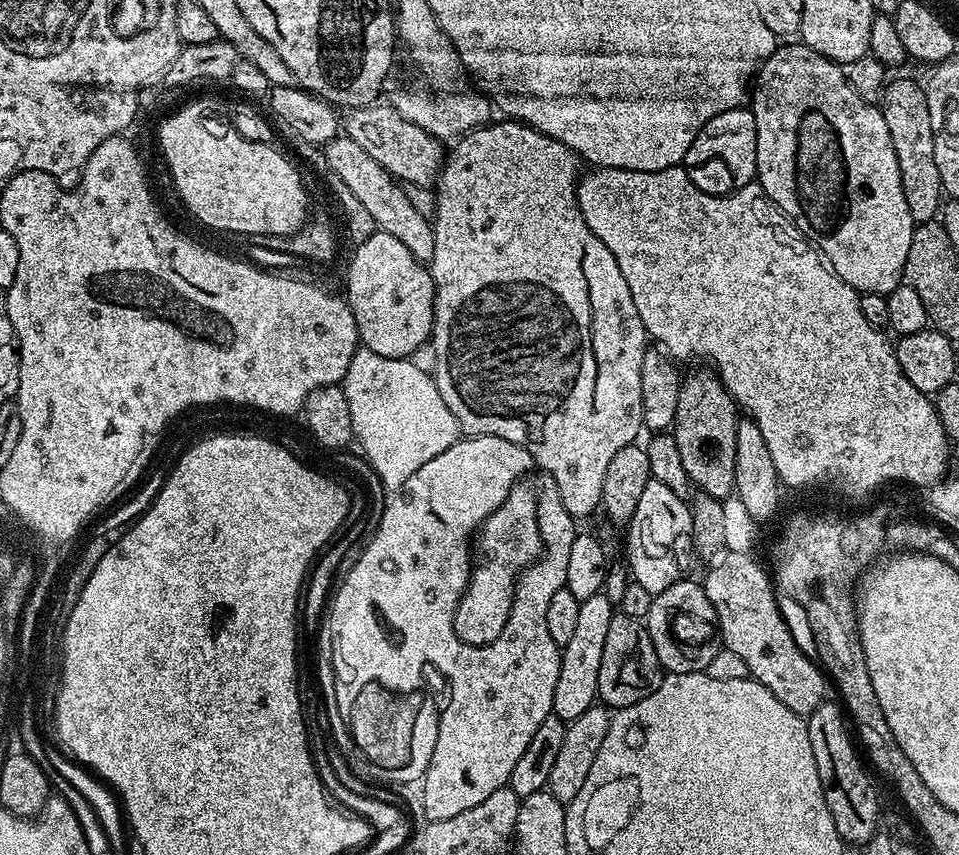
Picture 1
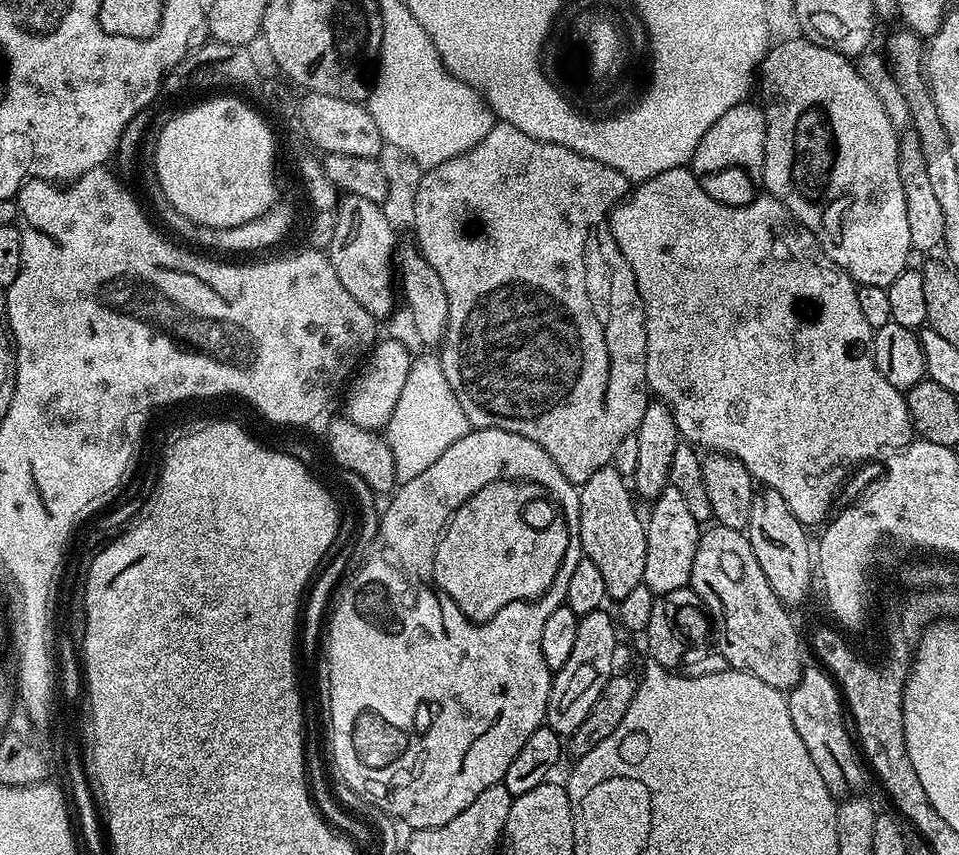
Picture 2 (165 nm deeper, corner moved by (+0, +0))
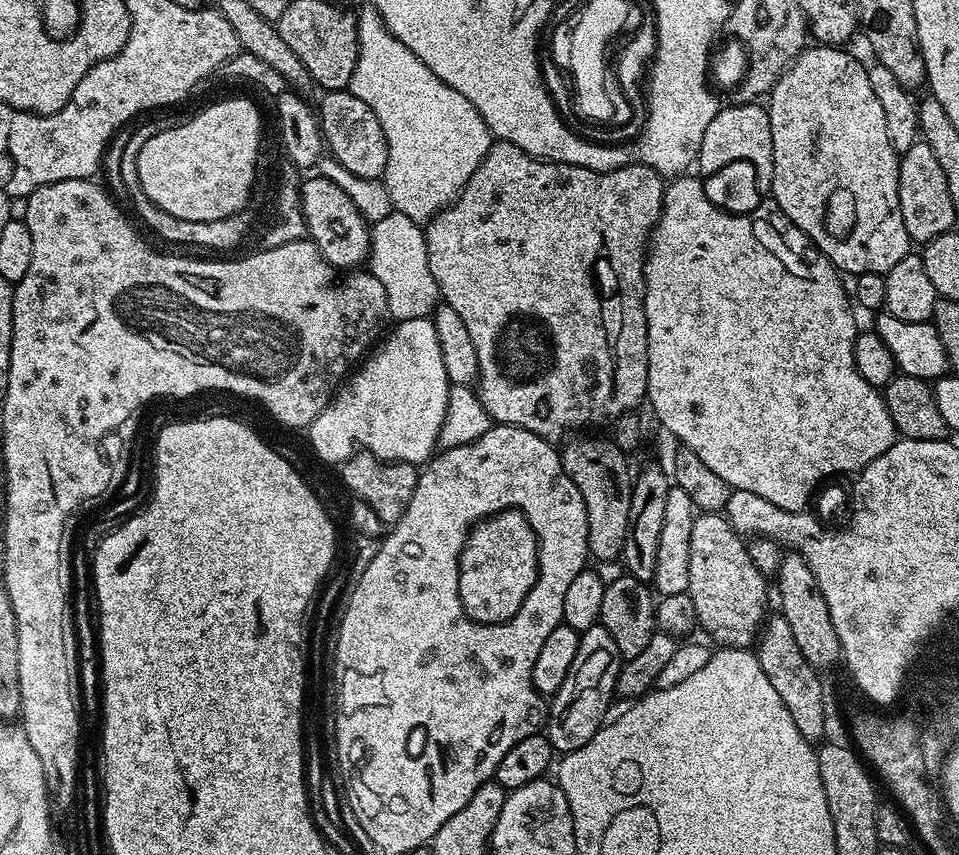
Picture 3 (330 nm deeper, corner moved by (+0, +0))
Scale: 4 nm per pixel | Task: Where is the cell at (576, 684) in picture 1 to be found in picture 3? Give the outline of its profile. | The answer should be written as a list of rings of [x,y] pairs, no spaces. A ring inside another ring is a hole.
[[[599,623],[580,633],[578,654],[574,654],[574,662],[570,662],[570,674],[566,674],[566,682],[562,682],[546,708],[546,735],[557,753],[573,752],[578,746],[586,746],[605,723],[609,715],[608,703],[614,700],[621,663],[622,657],[618,646],[614,646],[614,638],[610,638],[610,630]]]

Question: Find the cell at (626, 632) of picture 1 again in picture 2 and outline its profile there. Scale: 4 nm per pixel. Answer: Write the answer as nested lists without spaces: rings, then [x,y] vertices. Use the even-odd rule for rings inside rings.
[[[609,466],[594,470],[594,474],[590,474],[590,478],[579,485],[579,490],[578,530],[584,559],[594,562],[594,566],[598,567],[608,599],[618,602],[643,583],[648,533],[645,521],[636,513],[637,501],[629,481],[618,474],[616,468]]]

